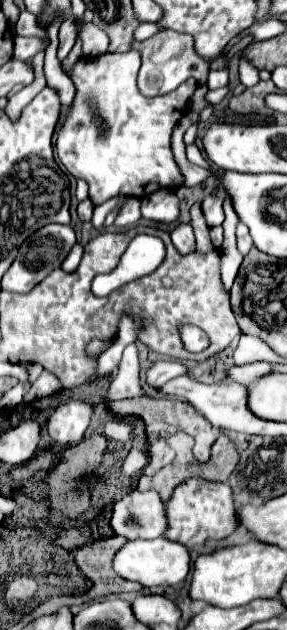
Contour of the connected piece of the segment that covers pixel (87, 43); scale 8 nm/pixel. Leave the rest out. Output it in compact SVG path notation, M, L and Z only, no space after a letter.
M83 24L79 38L83 42L83 54L85 56L99 56L99 54L105 54L109 48L107 34L101 32L95 24Z

